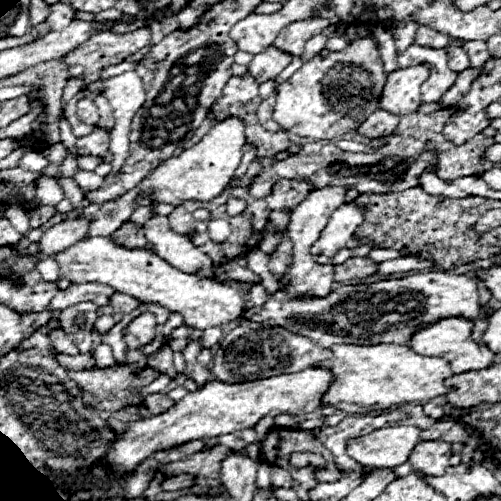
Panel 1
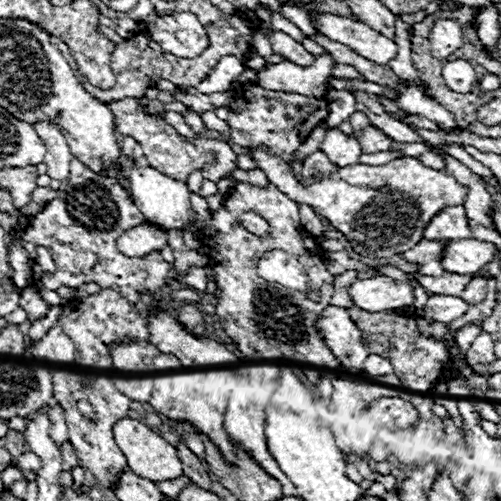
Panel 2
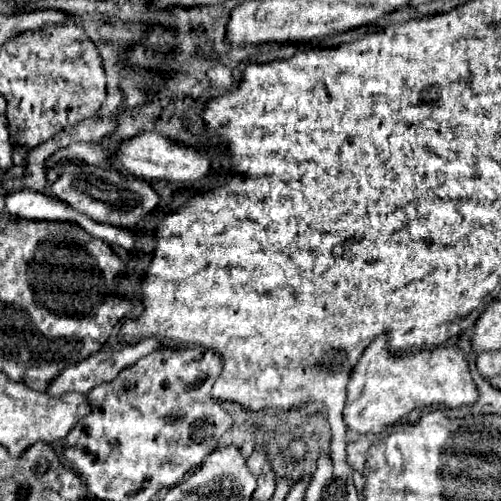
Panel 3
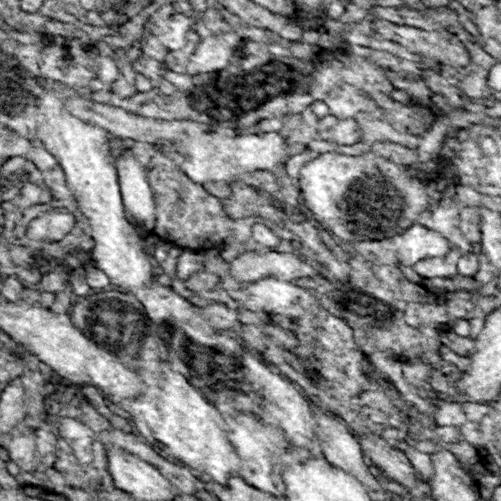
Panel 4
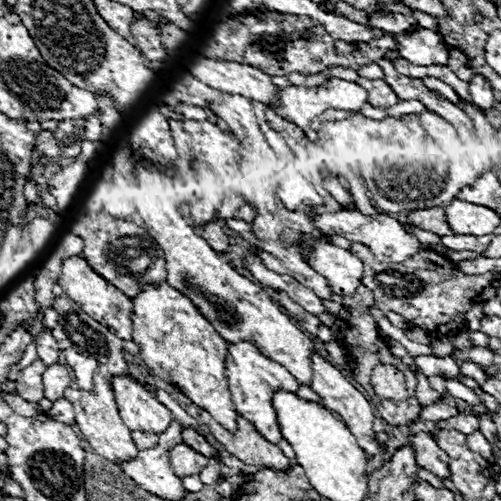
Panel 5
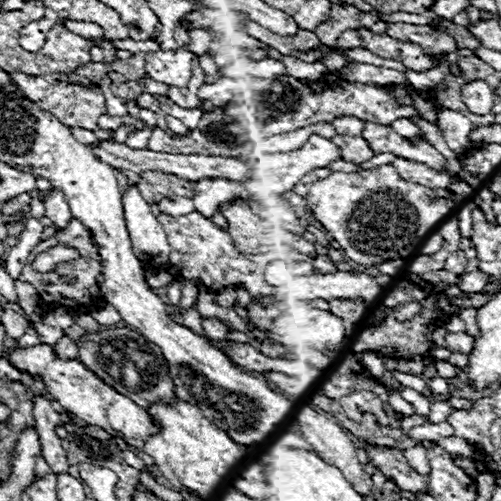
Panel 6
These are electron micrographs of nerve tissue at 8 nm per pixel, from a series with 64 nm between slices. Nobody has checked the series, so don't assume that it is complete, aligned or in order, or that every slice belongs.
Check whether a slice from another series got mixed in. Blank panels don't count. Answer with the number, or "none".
3

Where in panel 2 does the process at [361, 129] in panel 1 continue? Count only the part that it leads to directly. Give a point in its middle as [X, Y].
[428, 254]

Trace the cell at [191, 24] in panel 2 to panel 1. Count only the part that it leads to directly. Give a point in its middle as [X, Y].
[86, 111]

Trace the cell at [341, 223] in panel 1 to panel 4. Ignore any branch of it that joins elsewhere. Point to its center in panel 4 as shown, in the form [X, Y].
[270, 296]

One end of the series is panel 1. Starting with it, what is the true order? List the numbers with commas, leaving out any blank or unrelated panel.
1, 4, 6, 5, 2

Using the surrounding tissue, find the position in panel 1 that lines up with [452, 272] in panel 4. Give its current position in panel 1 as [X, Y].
[451, 78]

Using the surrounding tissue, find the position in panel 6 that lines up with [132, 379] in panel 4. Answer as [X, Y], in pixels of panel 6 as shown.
[155, 423]

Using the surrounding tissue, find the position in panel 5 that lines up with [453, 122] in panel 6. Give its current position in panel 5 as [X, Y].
[478, 82]

